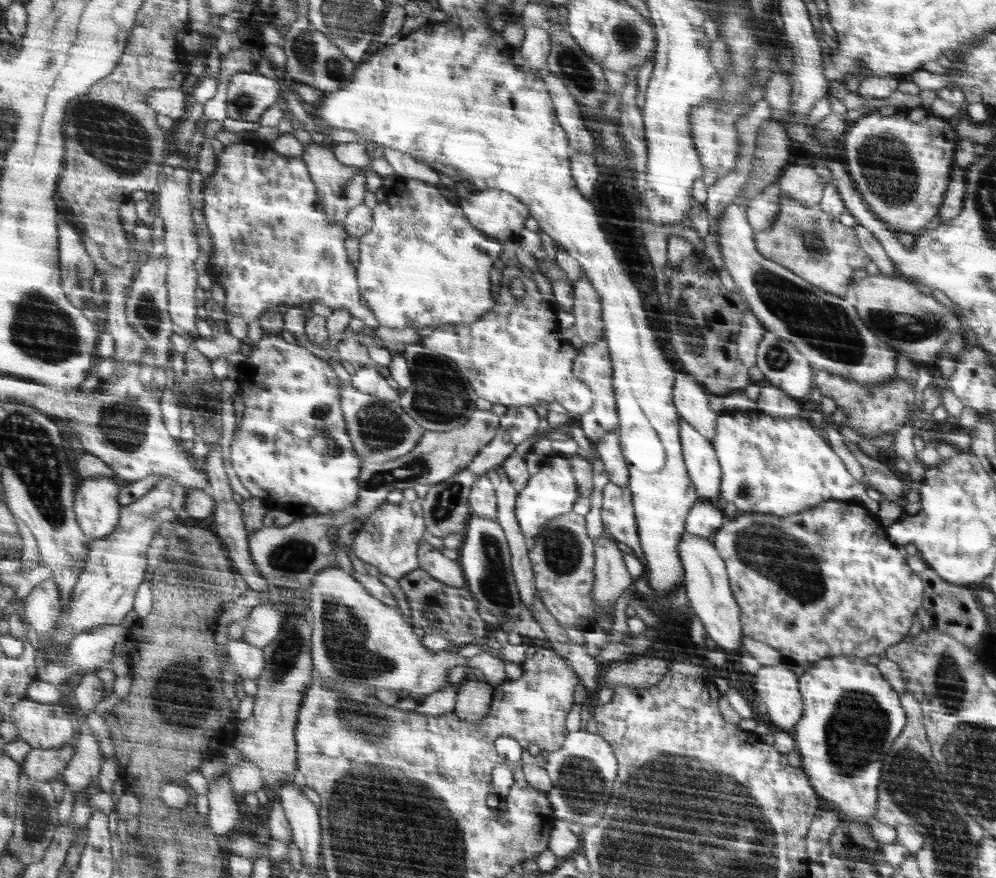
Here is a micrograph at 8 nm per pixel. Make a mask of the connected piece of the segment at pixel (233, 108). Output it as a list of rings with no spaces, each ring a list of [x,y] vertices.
[[[257,71],[240,72],[229,85],[229,118],[258,123],[262,114],[281,96],[276,80]]]

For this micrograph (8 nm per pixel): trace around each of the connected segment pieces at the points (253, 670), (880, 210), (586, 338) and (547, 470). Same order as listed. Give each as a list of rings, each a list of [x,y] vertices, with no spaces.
[[[242,639],[229,641],[228,649],[231,659],[235,662],[239,680],[256,680],[260,677],[265,662],[263,649],[252,646]]]
[[[922,107],[907,109],[906,112],[898,112],[894,116],[882,116],[878,112],[872,112],[860,120],[856,120],[850,130],[846,132],[844,136],[844,152],[846,152],[846,158],[842,158],[843,162],[848,164],[847,172],[850,178],[855,183],[855,188],[860,194],[862,194],[863,200],[868,204],[869,208],[873,213],[876,214],[891,230],[896,230],[905,233],[912,233],[917,235],[918,230],[926,228],[926,224],[939,214],[940,208],[942,207],[942,200],[944,200],[944,194],[948,190],[948,184],[950,184],[950,172],[952,172],[952,166],[954,166],[954,152],[956,152],[956,142],[958,142],[957,131],[951,126],[949,121],[946,119],[939,118],[938,116],[932,116],[932,113],[928,109]]]
[[[582,270],[582,278],[578,278],[578,282],[574,282],[573,286],[575,306],[571,312],[575,316],[575,324],[572,326],[572,331],[585,344],[596,344],[605,338],[600,296],[596,294],[590,280],[586,278],[584,270]]]
[[[555,454],[553,462],[549,466],[541,464],[538,473],[530,476],[525,488],[518,493],[516,499],[515,515],[527,543],[533,544],[533,540],[537,538],[537,534],[543,530],[544,524],[547,524],[548,520],[572,511],[579,497],[576,478],[572,473],[570,463],[564,459],[564,455]]]

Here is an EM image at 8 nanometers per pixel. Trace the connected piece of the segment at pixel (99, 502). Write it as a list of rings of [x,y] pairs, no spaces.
[[[94,476],[84,479],[76,494],[76,514],[85,537],[100,540],[116,532],[122,505],[118,478]]]

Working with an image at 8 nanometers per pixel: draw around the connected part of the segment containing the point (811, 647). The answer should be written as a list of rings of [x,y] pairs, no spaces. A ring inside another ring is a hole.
[[[831,500],[820,503],[819,506],[807,511],[790,514],[790,516],[742,514],[738,518],[730,520],[728,524],[725,521],[713,535],[711,541],[719,550],[720,557],[726,562],[731,592],[744,612],[744,616],[740,616],[740,624],[744,624],[743,634],[776,648],[782,656],[792,656],[796,662],[804,664],[804,662],[818,662],[822,658],[830,659],[832,656],[840,656],[840,654],[844,654],[844,656],[854,654],[863,659],[871,654],[882,656],[888,648],[894,647],[895,644],[911,635],[909,632],[912,632],[912,624],[916,624],[916,620],[920,616],[920,609],[923,607],[925,584],[920,572],[916,572],[916,568],[912,568],[912,564],[908,564],[908,556],[904,556],[904,552],[900,552],[900,544],[892,541],[887,533],[888,526],[880,523],[880,516],[876,512],[872,512],[872,508],[868,508],[868,504],[854,500]]]

